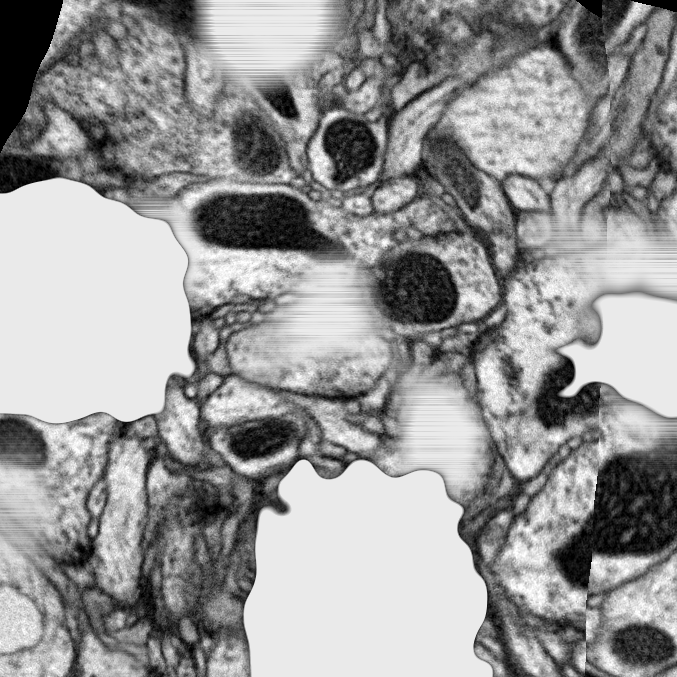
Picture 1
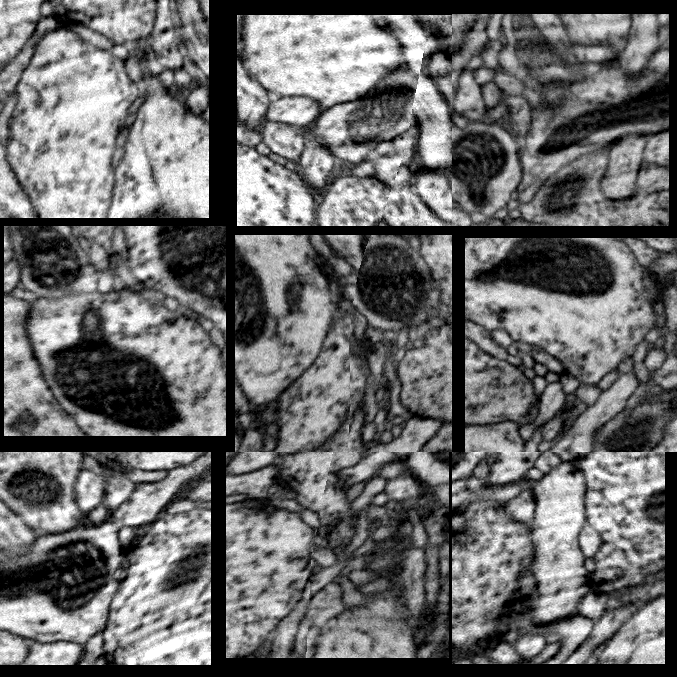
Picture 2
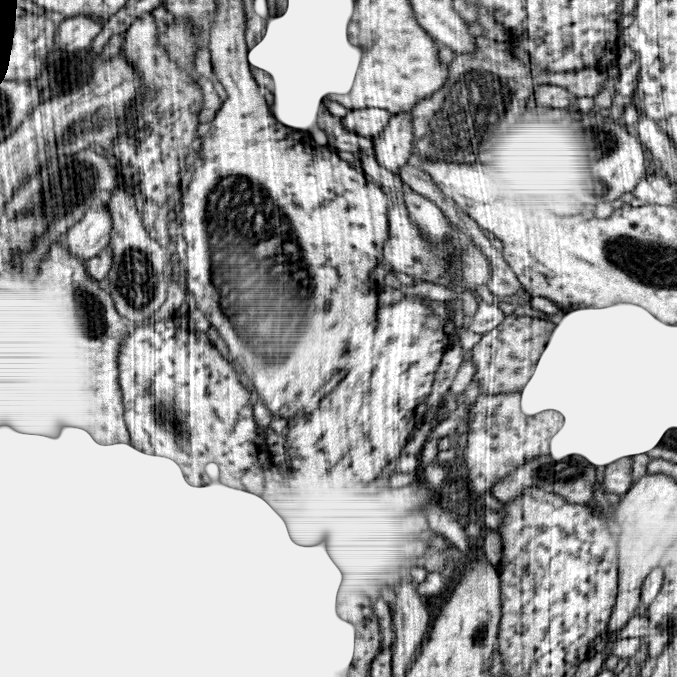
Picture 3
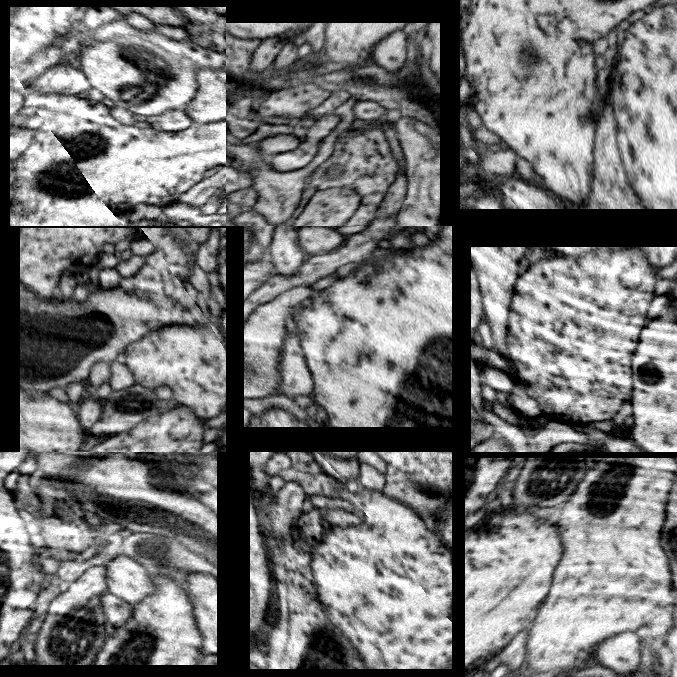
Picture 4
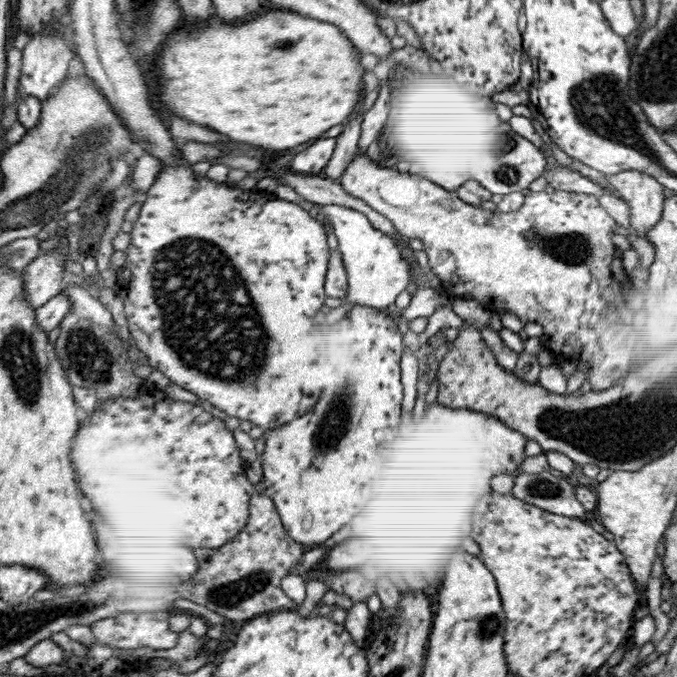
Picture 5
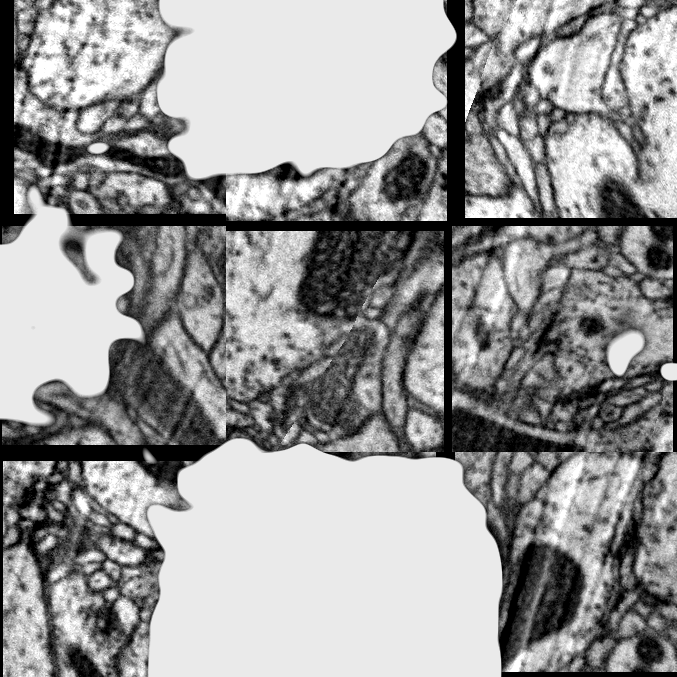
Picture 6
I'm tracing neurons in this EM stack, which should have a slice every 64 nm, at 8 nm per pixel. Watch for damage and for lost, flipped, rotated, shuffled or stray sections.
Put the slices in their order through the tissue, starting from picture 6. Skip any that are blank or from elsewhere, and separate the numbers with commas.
6, 5, 4, 3, 2, 1

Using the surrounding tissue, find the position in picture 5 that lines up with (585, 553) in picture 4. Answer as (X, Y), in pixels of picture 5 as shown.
(44, 459)

